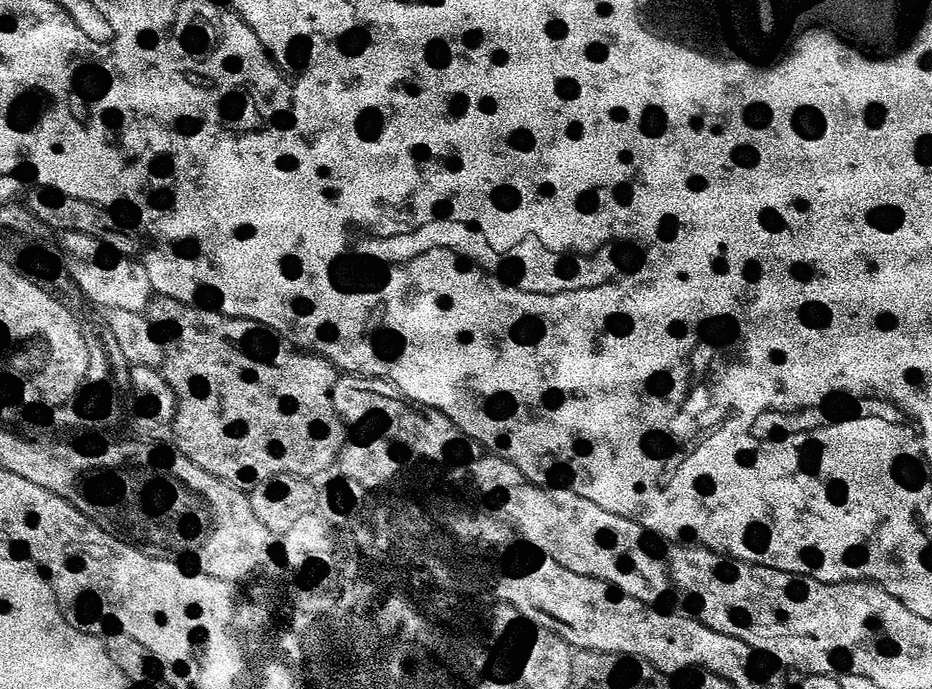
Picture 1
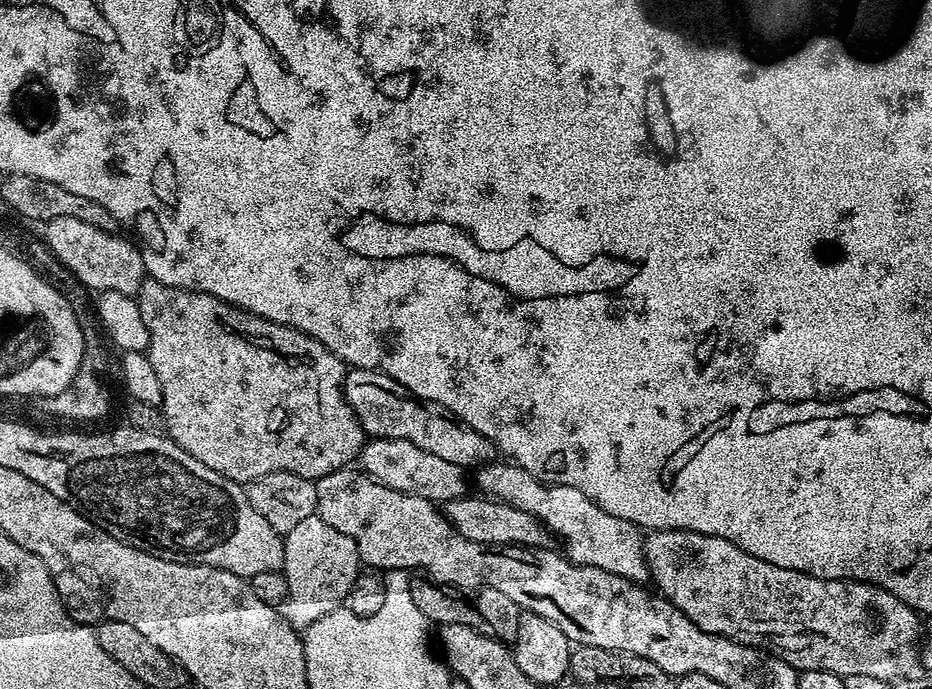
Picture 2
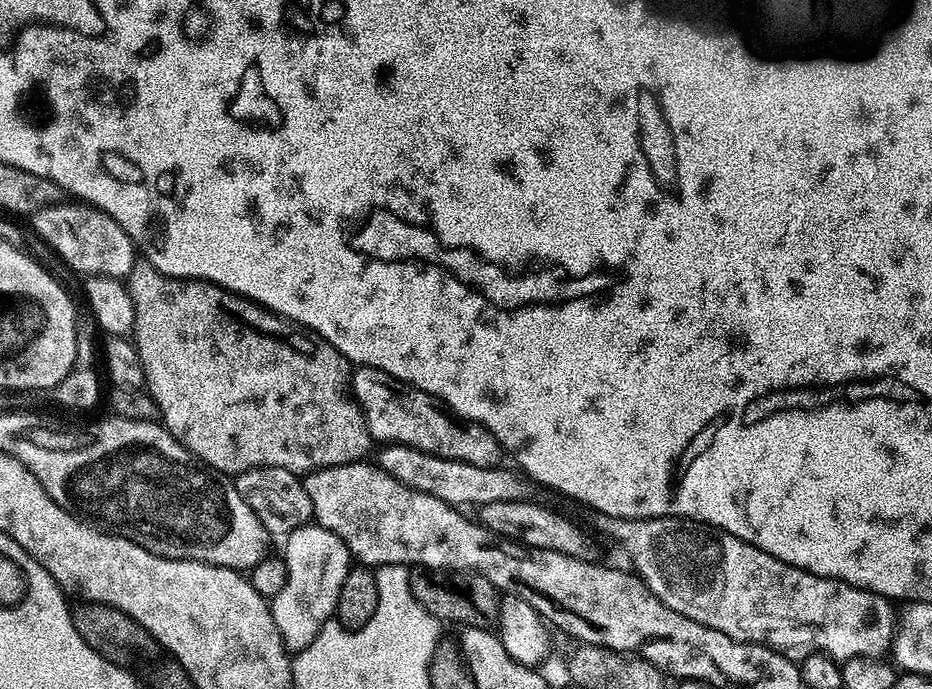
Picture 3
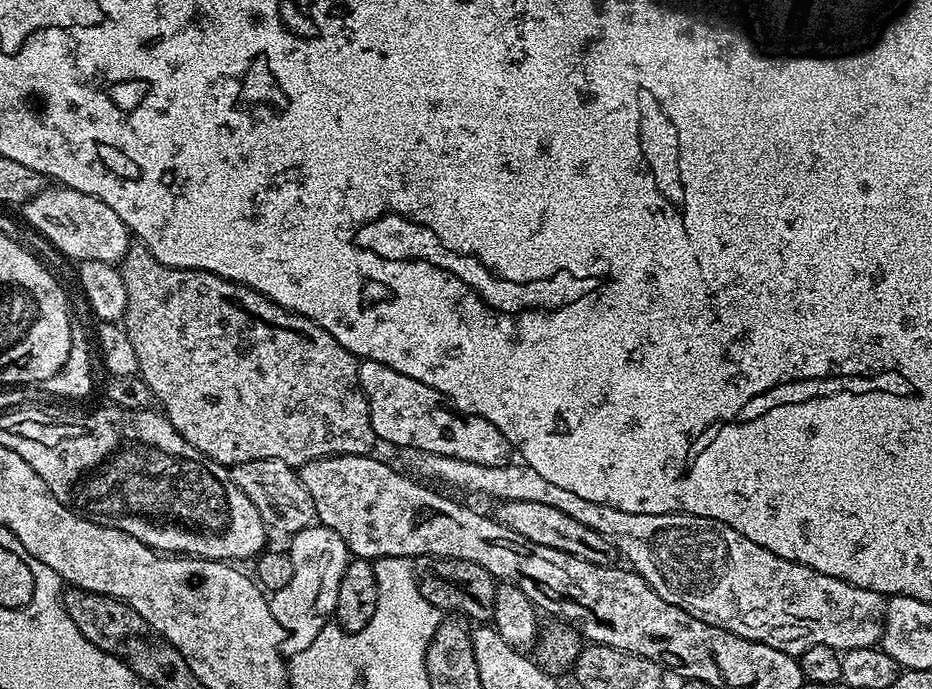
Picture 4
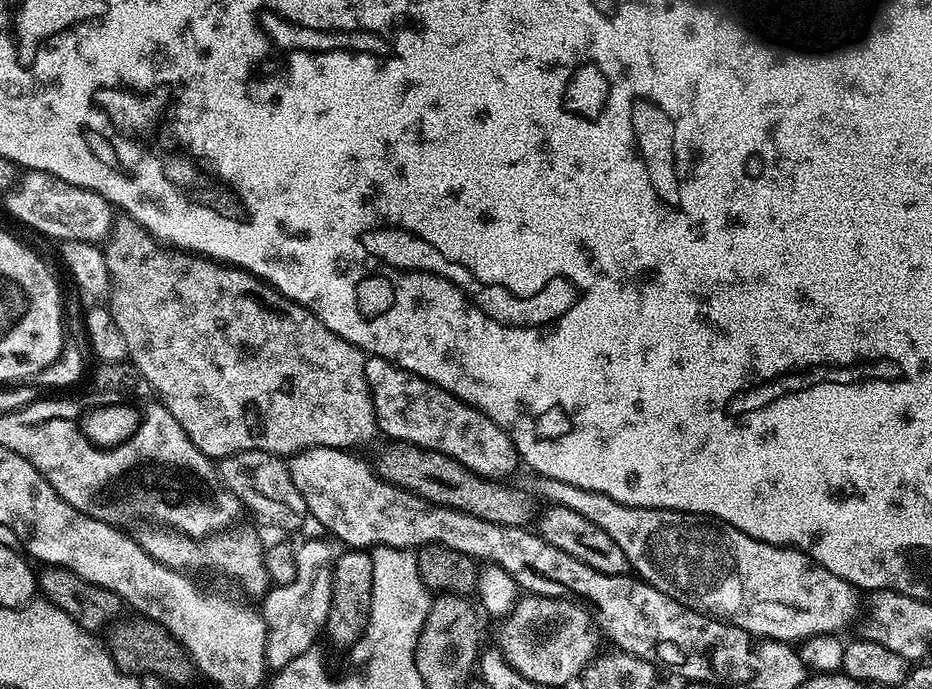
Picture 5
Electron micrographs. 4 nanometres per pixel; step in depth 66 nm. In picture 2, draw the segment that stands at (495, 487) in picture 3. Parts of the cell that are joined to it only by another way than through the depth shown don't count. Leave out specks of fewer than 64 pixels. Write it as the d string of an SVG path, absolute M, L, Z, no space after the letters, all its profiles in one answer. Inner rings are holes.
M372 438L361 448L358 457L359 467L370 478L374 478L382 486L390 486L390 490L405 492L418 498L426 498L431 504L443 506L446 502L469 495L470 480L466 477L465 469L454 466L454 462L445 462L444 459L422 450L422 446L414 446L414 442L406 442L402 438Z

